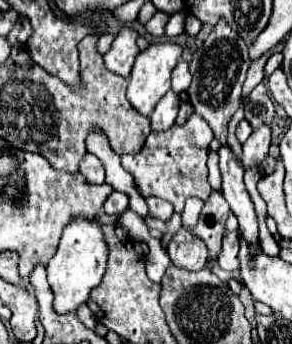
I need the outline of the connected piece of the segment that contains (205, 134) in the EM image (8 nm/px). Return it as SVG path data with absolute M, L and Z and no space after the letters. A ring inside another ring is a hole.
M193 113L185 125L173 125L167 131L151 133L145 141L145 147L139 155L123 155L121 165L135 177L135 185L143 197L155 195L169 201L177 213L183 211L187 197L207 199L211 185L207 181L207 151L213 141L209 125Z

